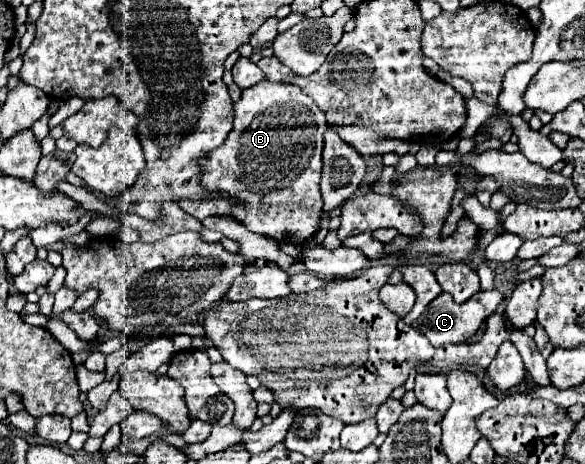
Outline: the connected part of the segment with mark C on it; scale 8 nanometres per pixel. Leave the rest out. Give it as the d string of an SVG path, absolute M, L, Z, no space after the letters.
M492 289L488 293L480 291L478 295L474 295L474 299L468 299L466 303L456 303L448 293L440 293L434 299L434 303L430 303L430 307L426 307L426 311L422 315L424 335L436 347L440 347L444 343L466 343L472 335L476 335L476 331L486 323L486 319L492 313L496 313L502 299L504 299L504 295L500 291L496 291L496 289Z

